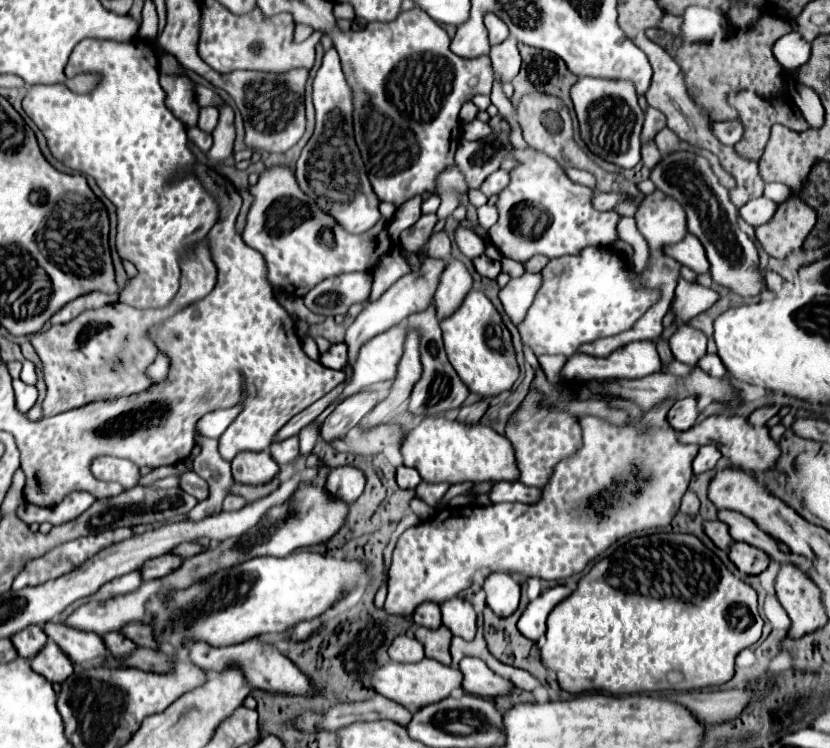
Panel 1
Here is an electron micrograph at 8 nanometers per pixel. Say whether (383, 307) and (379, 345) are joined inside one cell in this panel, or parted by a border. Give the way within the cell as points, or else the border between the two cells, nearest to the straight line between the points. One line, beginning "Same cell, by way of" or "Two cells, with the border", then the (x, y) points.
Two cells, with the border (356, 360), (360, 348), (368, 340), (371, 340), (378, 334), (382, 334), (382, 332), (386, 332), (386, 330), (390, 330), (394, 326), (403, 326)

